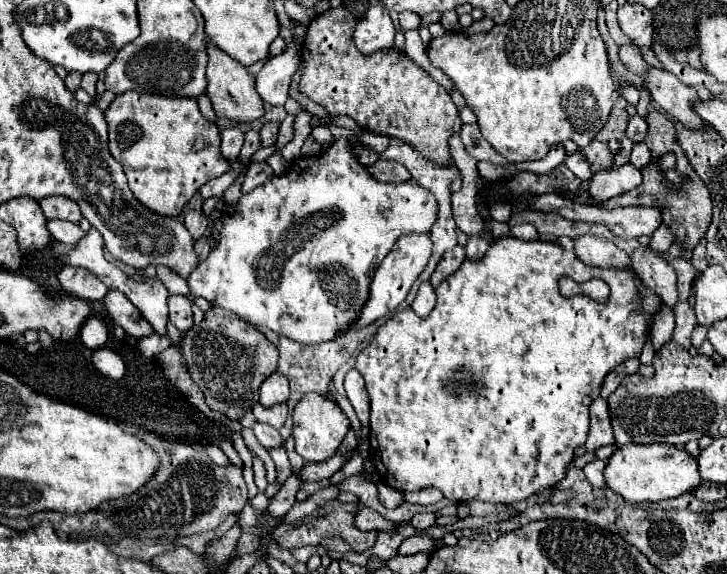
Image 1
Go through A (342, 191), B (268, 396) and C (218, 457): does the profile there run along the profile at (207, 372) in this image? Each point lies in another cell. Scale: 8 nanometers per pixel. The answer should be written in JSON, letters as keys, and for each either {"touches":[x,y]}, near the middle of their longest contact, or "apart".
{"A":{"touches":[237,315]},"B":{"touches":[261,384]},"C":"apart"}

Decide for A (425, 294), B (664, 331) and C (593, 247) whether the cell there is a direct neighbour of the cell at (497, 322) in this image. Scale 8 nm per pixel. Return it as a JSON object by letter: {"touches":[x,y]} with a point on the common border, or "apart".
{"A":{"touches":[430,311]},"B":{"touches":[651,320]},"C":{"touches":[597,266]}}

